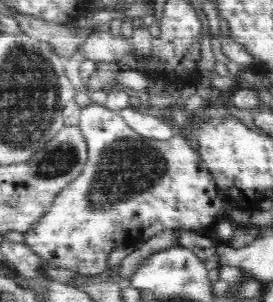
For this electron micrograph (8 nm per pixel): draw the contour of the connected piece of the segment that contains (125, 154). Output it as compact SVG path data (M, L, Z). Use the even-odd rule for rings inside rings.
M94 102L90 104L81 110L78 124L88 148L88 158L85 162L83 172L55 197L55 201L47 209L47 213L41 217L41 221L35 223L35 227L31 231L23 233L23 235L25 244L53 268L69 269L69 271L75 271L75 273L80 273L84 276L98 276L106 270L107 260L113 249L117 247L133 243L138 244L165 229L184 229L184 231L194 233L201 232L203 228L211 225L215 221L215 217L221 213L224 197L219 193L219 189L213 180L212 174L209 172L209 168L205 167L205 162L201 161L201 156L199 156L197 148L194 145L188 145L189 141L187 141L184 134L178 132L178 135L165 141L145 138L137 134L137 132L133 132L131 127L127 126L127 123L120 117L119 112L109 111L105 106L97 105Z

